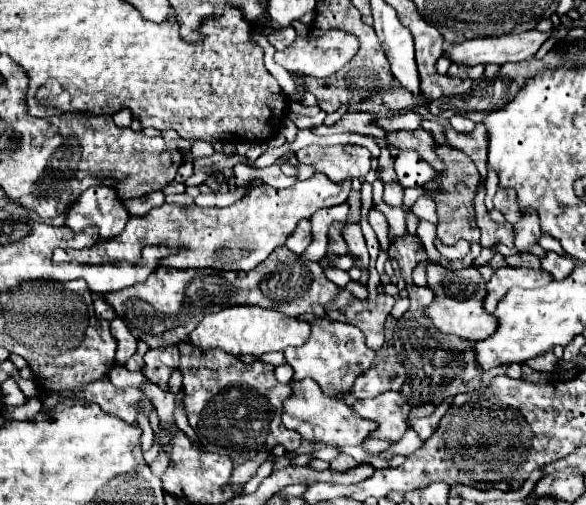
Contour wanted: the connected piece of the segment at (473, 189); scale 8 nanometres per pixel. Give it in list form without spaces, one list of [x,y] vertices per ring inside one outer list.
[[[441,146],[439,150],[439,156],[443,156],[445,164],[447,164],[447,170],[441,174],[441,180],[437,182],[429,182],[425,184],[425,188],[443,188],[445,192],[435,196],[435,202],[437,202],[437,216],[439,216],[439,224],[437,224],[437,234],[439,238],[445,242],[445,244],[455,244],[457,240],[467,240],[469,244],[475,244],[479,242],[479,228],[475,224],[475,210],[473,210],[473,198],[477,194],[477,188],[479,188],[479,172],[473,164],[473,160],[455,150],[455,148],[447,148],[447,146]]]

